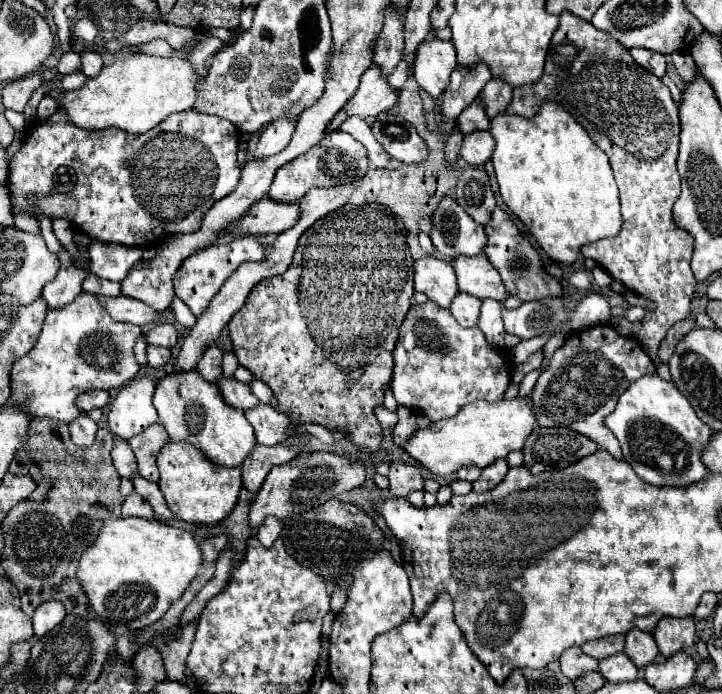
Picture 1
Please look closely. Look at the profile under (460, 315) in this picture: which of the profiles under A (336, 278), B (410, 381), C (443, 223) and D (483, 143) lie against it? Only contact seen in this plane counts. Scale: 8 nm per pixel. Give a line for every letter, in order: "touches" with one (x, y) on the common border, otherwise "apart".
A: apart
B: touches (458, 322)
C: apart
D: apart

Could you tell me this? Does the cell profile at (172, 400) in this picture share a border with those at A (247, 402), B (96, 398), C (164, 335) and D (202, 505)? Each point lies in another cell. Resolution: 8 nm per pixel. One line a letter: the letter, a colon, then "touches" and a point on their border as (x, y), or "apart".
A: touches (225, 399)
B: apart
C: apart
D: touches (203, 455)

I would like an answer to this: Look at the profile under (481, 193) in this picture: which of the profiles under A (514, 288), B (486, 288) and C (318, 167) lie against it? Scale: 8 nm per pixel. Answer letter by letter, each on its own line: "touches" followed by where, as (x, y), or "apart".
A: touches (491, 217)
B: apart
C: apart

